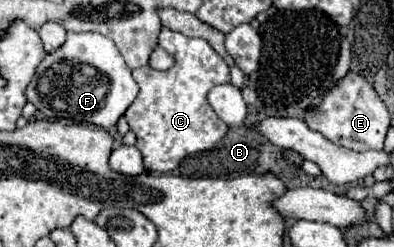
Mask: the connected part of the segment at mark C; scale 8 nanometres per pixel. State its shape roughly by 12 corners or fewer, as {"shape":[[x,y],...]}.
{"shape":[[161,29],[169,71],[133,69],[125,111],[145,171],[171,173],[229,125],[209,107],[229,67]]}

